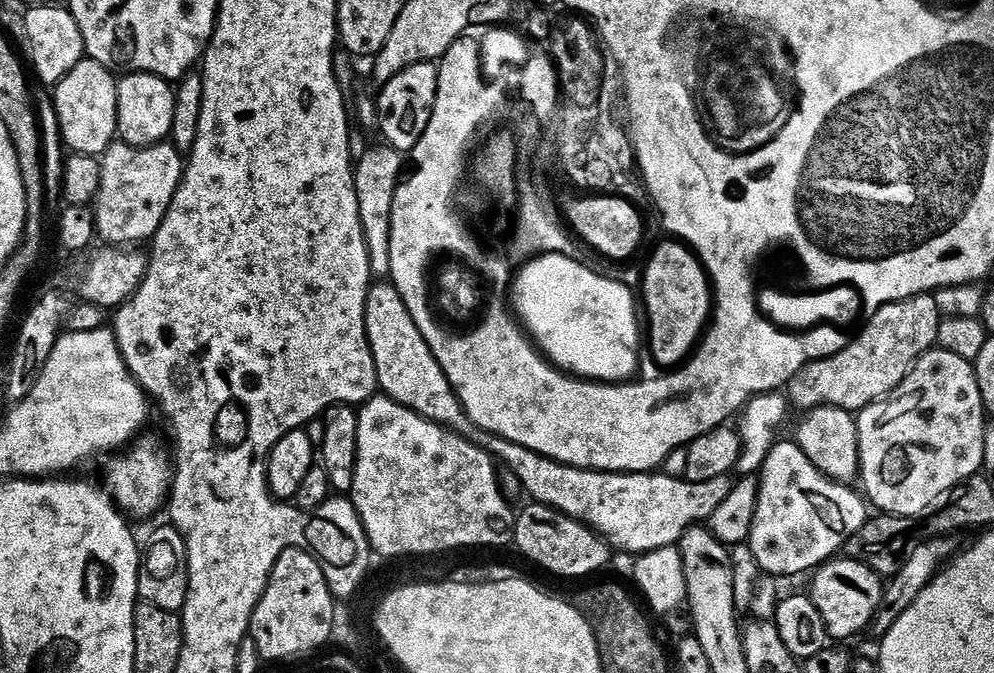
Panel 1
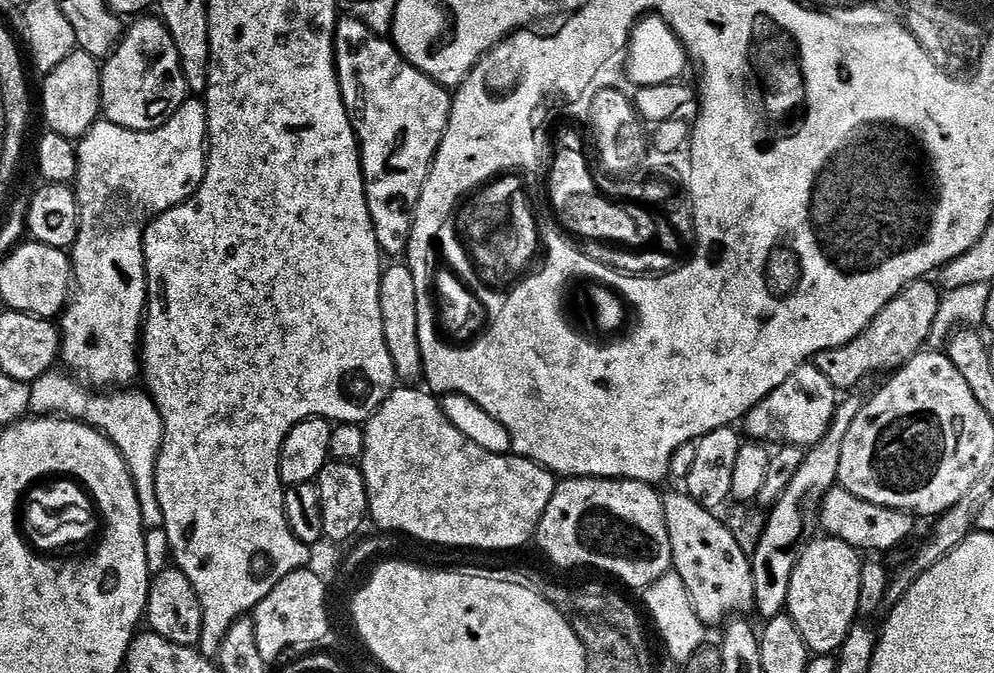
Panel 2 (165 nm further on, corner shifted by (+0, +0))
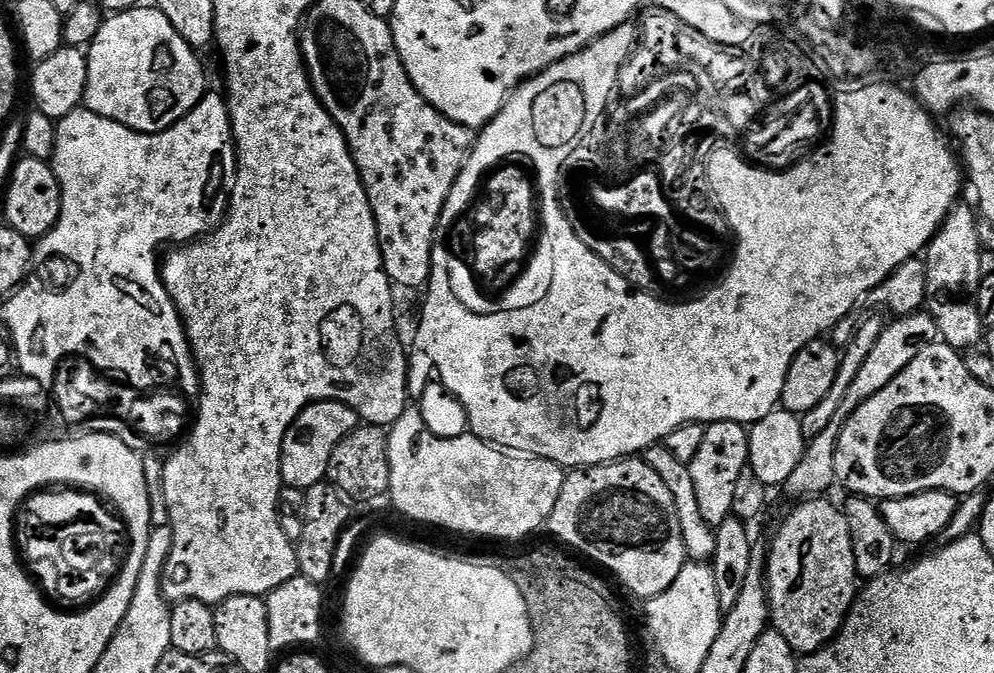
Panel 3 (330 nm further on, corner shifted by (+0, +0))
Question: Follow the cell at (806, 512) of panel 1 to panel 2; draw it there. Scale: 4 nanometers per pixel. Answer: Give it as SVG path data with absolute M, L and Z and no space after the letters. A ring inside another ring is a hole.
M839 486L831 488L820 501L819 527L824 527L823 531L827 535L845 540L851 548L863 550L865 553L868 551L868 554L880 554L876 552L888 552L891 548L898 547L911 534L912 523L912 513L896 512L893 508L871 504Z

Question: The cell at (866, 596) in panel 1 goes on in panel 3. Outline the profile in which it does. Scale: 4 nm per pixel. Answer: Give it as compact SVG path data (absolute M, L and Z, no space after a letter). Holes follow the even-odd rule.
M808 498L800 504L780 524L772 548L766 552L766 587L768 590L768 611L770 624L775 631L790 642L798 654L817 652L825 648L837 636L848 616L848 611L856 602L858 577L854 566L854 546L850 542L850 526L843 511L836 508L828 498Z

